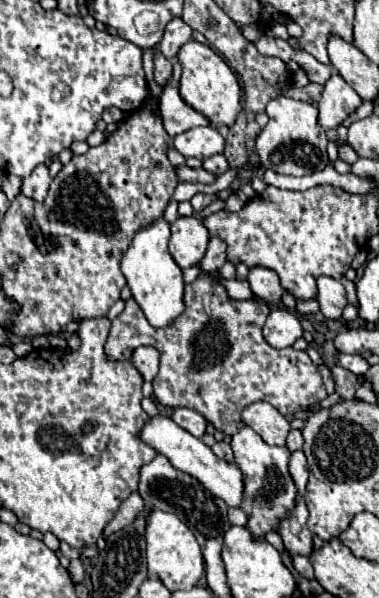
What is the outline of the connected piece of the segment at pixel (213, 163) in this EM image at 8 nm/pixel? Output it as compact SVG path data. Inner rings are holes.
M213 155L213 157L203 161L203 169L207 169L213 175L221 175L221 173L225 173L229 169L229 163L227 163L227 159L223 155Z

